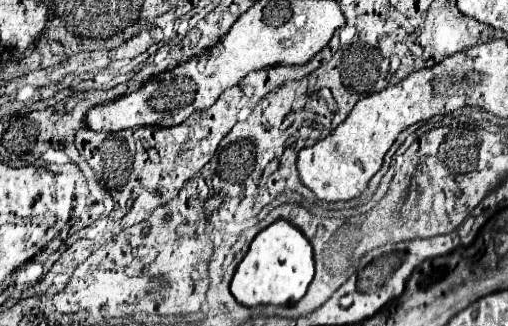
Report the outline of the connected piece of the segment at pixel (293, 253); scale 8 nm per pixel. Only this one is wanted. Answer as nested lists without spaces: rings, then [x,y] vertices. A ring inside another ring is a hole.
[[[275,221],[251,241],[247,255],[233,275],[231,295],[235,301],[251,309],[259,305],[293,305],[305,295],[313,273],[315,267],[311,243],[291,223]]]

